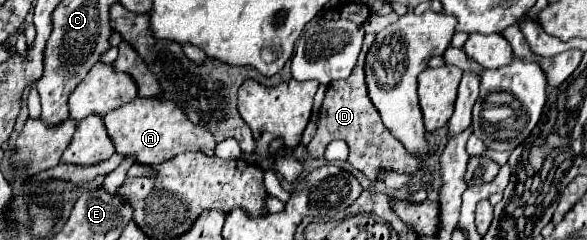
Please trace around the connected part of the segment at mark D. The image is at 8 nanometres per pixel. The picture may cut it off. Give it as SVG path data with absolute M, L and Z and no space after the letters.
M367 35L365 37L359 61L357 61L351 77L343 79L343 81L333 81L329 85L329 91L325 95L325 101L323 101L323 107L321 107L321 115L319 115L319 127L317 127L315 137L307 145L307 153L311 157L323 157L323 151L325 151L329 141L343 139L349 145L347 161L357 171L361 171L369 181L379 181L381 179L379 177L381 171L395 171L395 173L413 175L413 173L417 173L421 169L421 161L417 157L411 157L411 153L407 153L403 149L403 143L397 141L389 133L389 129L383 125L377 109L371 105L371 101L367 97L363 63L365 63L365 53L369 51L373 39L375 39L375 35Z

